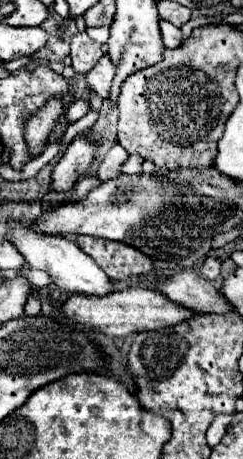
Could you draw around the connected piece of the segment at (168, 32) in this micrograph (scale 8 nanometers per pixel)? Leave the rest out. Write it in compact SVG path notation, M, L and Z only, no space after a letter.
M160 21L160 33L162 33L162 39L164 39L164 45L166 47L178 47L182 43L182 33L176 25L168 23L168 21Z

